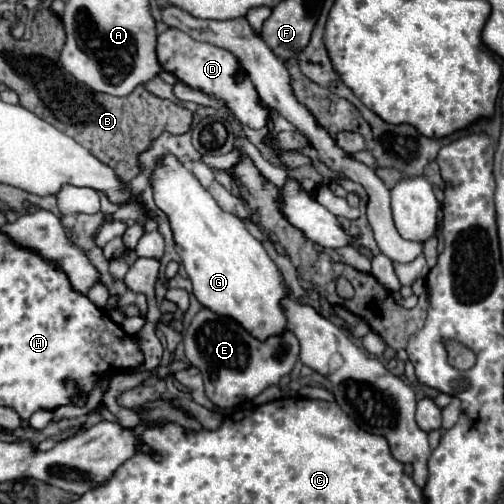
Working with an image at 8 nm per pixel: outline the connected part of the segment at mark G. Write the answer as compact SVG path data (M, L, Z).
M164 155L156 163L156 167L150 175L150 185L154 191L156 207L160 211L164 211L170 221L172 235L176 241L176 253L180 255L182 265L184 265L188 277L192 279L194 297L204 307L214 309L214 313L234 317L248 333L252 333L254 337L258 337L262 341L274 333L282 333L282 329L286 329L286 317L282 317L280 299L288 295L288 289L284 287L282 275L280 275L276 263L268 257L262 243L248 233L248 229L236 215L222 211L218 207L218 203L214 201L214 197L194 177L194 173L190 169L186 169L174 155Z

